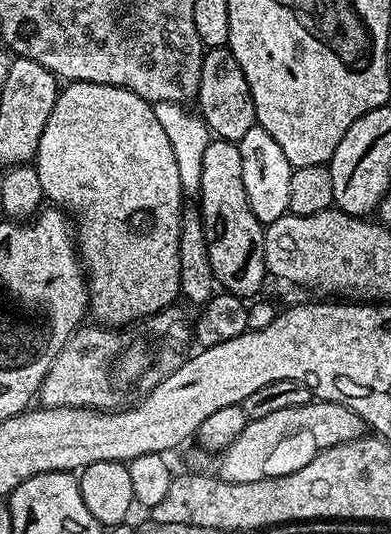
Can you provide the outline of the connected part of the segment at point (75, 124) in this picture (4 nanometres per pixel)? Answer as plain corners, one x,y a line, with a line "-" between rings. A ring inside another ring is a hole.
83,81
69,82
59,92
56,103
52,107
52,115
48,115
48,123
44,123
44,135
40,135
40,147
38,154
35,155
33,162
34,170
40,175
40,187
42,188
42,196
51,206
57,207
67,215
72,215
76,222
76,252
84,266
84,276
88,282
88,309
92,314
93,320
101,323
106,327
130,327
139,321
143,321
146,317
150,317
154,313
158,313
162,309
171,308
175,304
174,300
179,300
181,287
180,281
180,219
182,218
182,210
184,208
184,194
180,183
179,168
176,167
175,154
172,151
171,144
168,143
167,133
160,127
160,122
156,119
156,111
151,102
140,99
140,95
136,95
132,91
128,91
124,87
112,87
104,83
84,83

